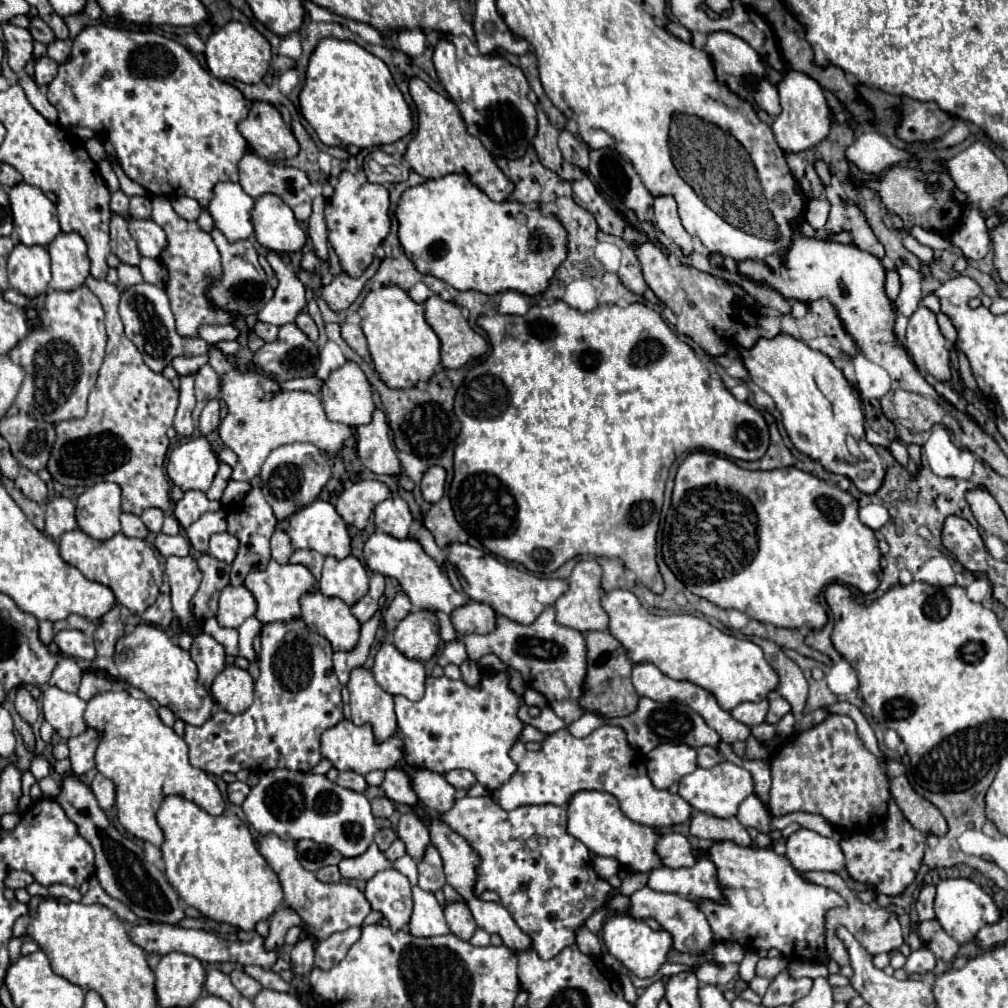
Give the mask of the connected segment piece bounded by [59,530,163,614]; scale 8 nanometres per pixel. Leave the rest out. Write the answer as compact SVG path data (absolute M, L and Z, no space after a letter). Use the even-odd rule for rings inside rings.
M71 530L61 536L59 552L61 558L67 564L79 568L85 578L109 586L115 592L117 602L135 614L141 614L159 596L159 588L163 584L163 570L153 548L145 540L129 538L123 532L115 534L109 540L95 540L83 530Z

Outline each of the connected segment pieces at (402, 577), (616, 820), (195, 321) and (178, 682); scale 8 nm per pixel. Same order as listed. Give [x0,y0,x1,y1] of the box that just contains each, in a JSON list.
[[365,532,467,614],[567,790,663,874],[153,198,235,338],[115,624,215,726]]

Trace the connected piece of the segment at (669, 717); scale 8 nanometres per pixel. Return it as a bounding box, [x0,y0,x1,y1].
[567,698,719,754]

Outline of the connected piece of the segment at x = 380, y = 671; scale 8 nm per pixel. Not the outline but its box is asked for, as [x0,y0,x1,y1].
[373,642,425,700]

